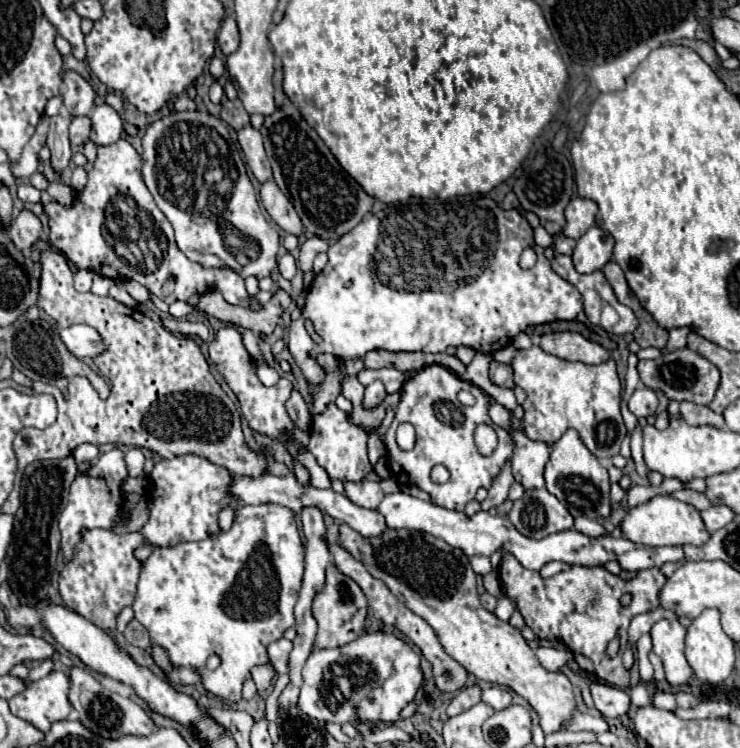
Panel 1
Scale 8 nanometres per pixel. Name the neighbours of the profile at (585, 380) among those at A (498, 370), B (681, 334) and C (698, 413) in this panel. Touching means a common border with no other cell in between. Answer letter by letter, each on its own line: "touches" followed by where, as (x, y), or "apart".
A: touches (513, 374)
B: apart
C: apart

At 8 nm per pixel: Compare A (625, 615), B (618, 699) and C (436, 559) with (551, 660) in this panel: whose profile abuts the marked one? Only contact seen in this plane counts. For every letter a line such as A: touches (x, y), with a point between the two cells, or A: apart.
A: touches (569, 648)
B: apart
C: touches (542, 665)

